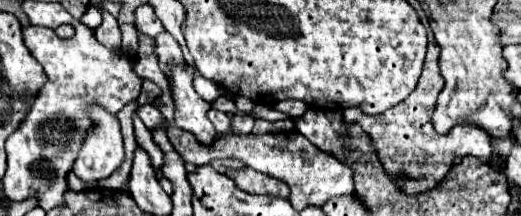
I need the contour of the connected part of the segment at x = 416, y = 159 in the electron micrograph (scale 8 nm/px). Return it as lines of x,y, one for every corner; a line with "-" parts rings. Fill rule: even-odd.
436,42
428,44
428,52
426,52
426,60
424,60
424,68
422,68
422,76
418,80
416,90
410,94
410,98
406,98
404,102
400,102
398,106
382,112
380,116
368,116
358,108
348,108
344,112
346,124
358,122
362,126
364,132
368,132
376,144
376,150
384,162
384,166
392,172
406,172
410,174
412,182
400,182
402,190
408,194
420,194
424,190
430,190
434,184
438,184
448,168
472,154
478,156
482,160
490,158
490,134
486,134
486,130
478,130
478,126
454,126
454,130
450,130
450,134
438,134
430,122
430,114
434,112
438,94
442,90
442,76
438,70
438,56
440,56
440,46

